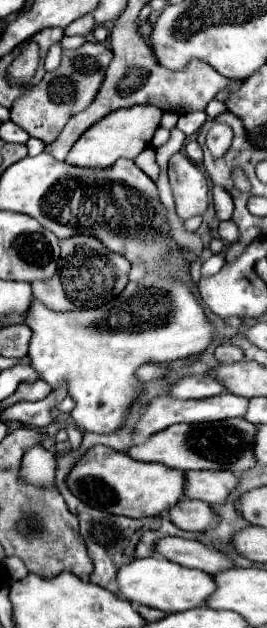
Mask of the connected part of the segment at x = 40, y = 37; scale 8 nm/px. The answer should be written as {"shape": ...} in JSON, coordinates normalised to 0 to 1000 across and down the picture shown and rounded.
{"shape":[[[184,45],[184,48],[161,48],[161,51],[131,54],[131,57],[116,61],[116,67],[146,70],[146,83],[154,83],[154,96],[161,96],[161,92],[176,89],[184,76],[191,76],[206,67],[221,67],[228,61],[236,61],[236,48],[221,48],[221,45]]]}

